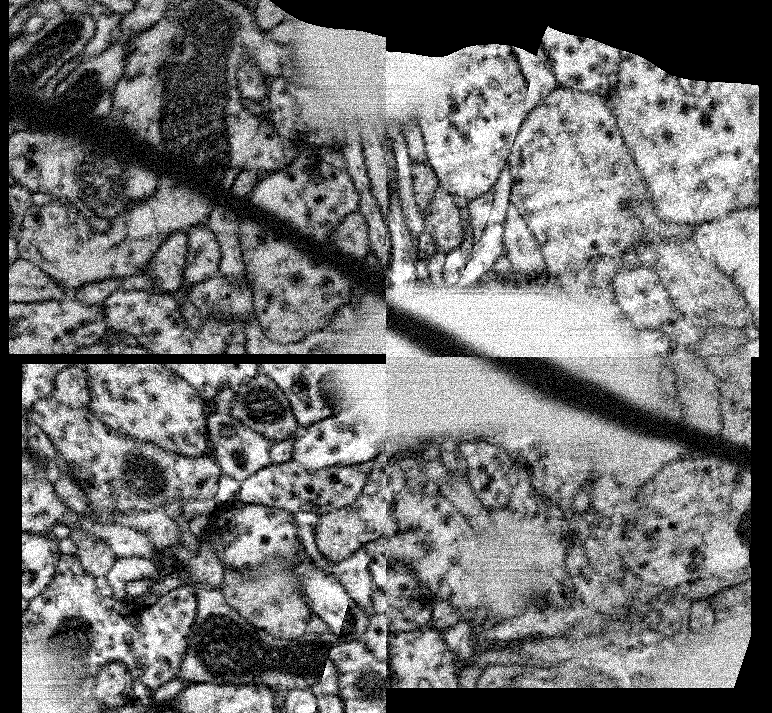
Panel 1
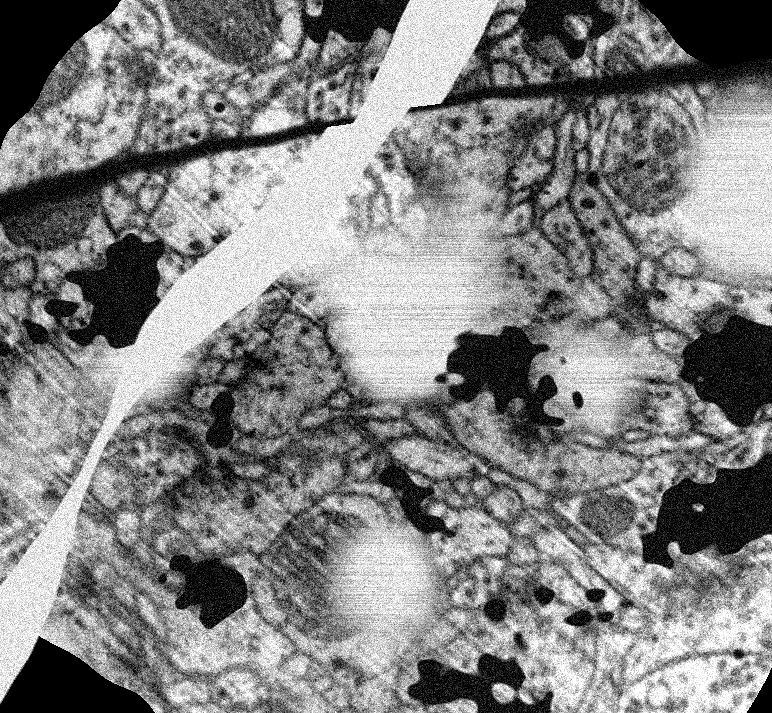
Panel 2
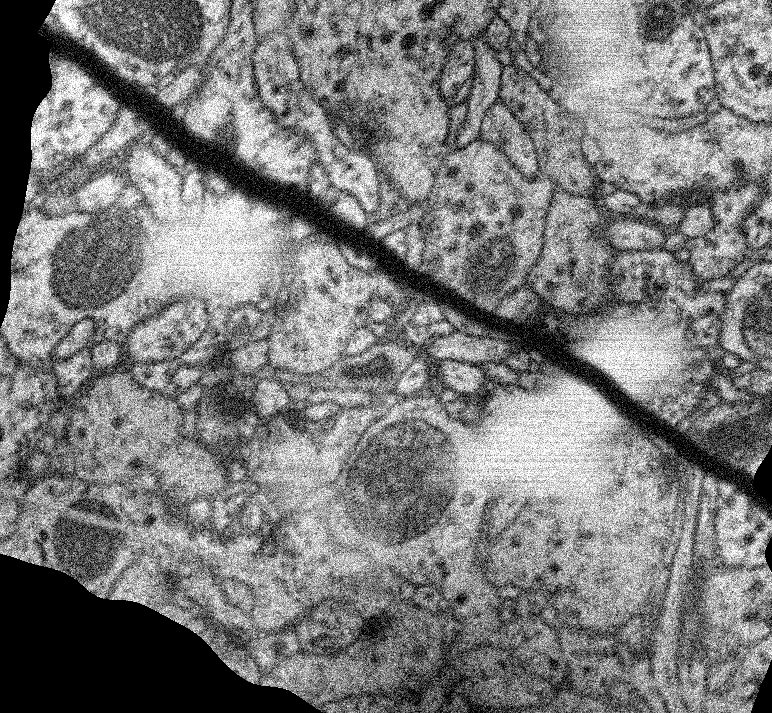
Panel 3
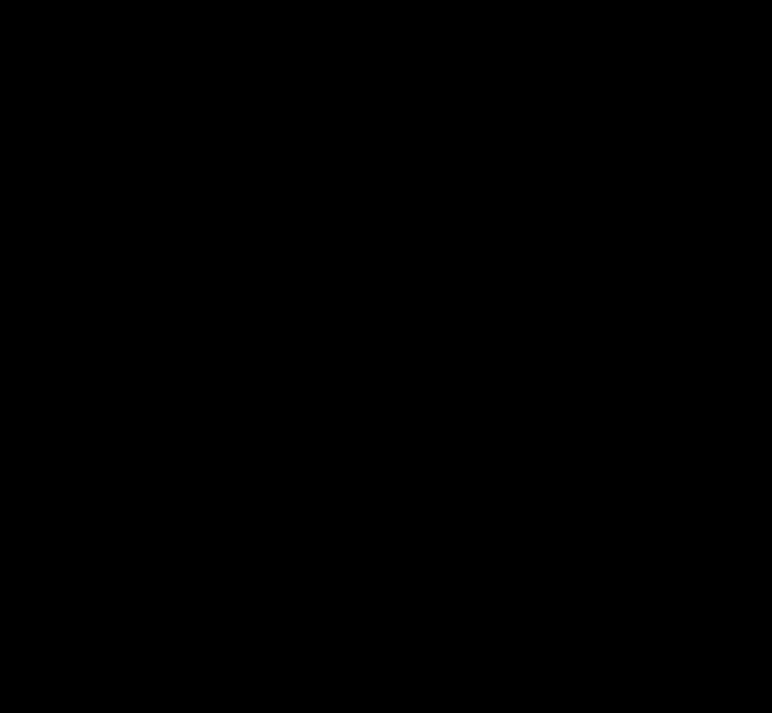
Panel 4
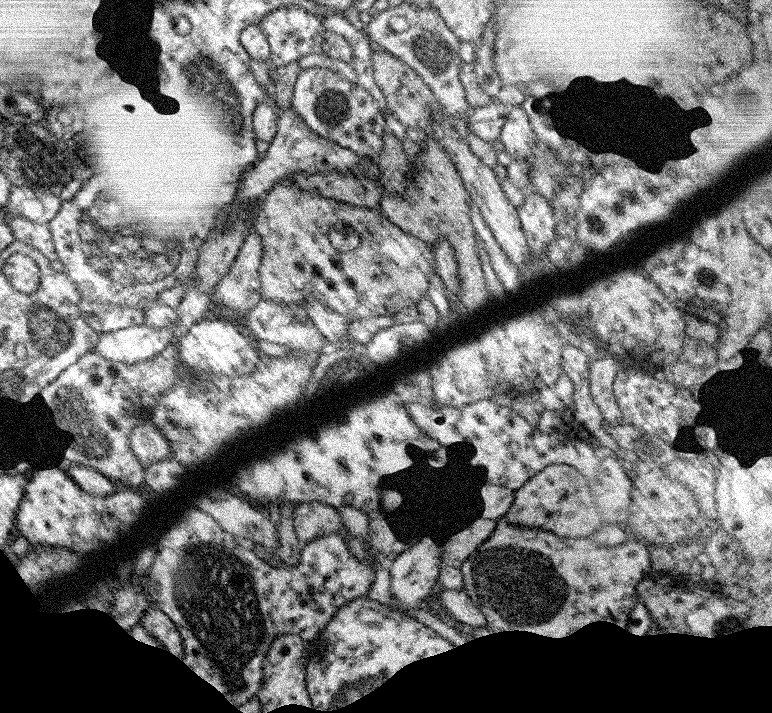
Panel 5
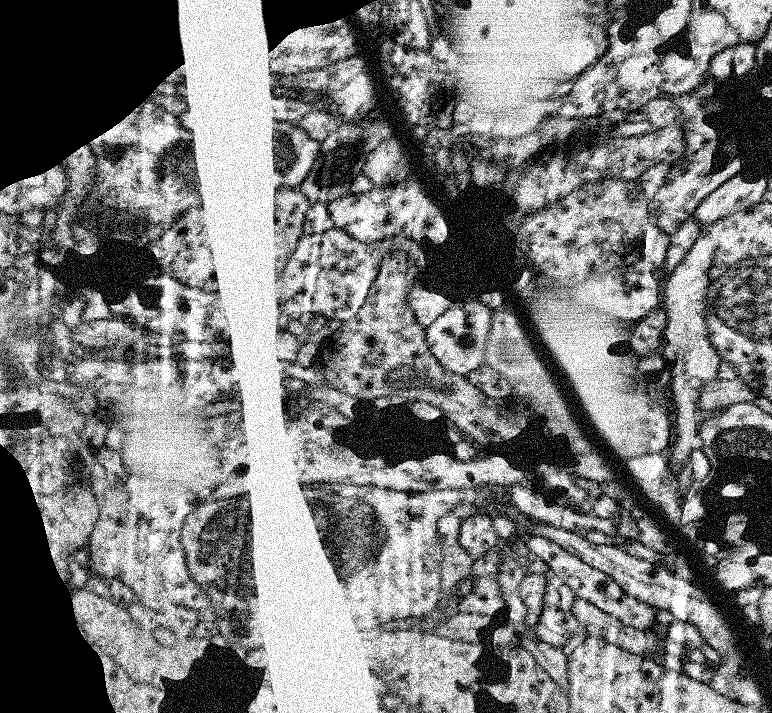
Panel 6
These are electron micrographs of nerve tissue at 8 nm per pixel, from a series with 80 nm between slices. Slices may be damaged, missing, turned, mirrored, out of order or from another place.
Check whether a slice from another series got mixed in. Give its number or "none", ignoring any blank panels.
none

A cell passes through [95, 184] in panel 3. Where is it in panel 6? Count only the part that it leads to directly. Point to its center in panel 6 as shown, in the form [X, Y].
[279, 107]

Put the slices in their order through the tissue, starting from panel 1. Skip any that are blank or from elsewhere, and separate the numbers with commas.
1, 6, 5, 2, 3

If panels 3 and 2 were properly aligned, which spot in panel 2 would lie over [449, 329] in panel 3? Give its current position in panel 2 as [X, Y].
[400, 424]

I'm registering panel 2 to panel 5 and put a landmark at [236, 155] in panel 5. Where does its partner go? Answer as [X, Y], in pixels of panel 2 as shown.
[669, 306]

